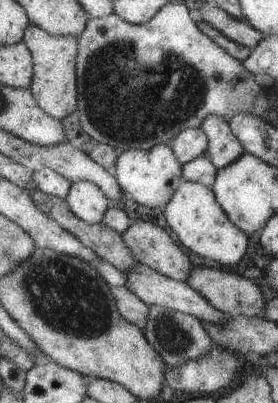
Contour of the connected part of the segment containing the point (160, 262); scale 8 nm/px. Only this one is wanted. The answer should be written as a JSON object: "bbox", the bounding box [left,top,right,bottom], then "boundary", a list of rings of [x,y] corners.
{"bbox":[120,219,193,282],"boundary":[[[138,219],[120,233],[135,260],[176,281],[186,282],[193,265],[170,235],[158,225]]]}

